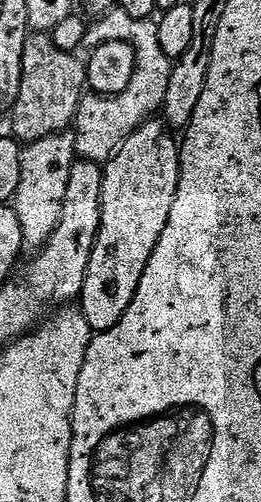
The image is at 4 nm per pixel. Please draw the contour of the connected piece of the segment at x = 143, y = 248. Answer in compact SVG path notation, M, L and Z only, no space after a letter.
M151 118L120 145L114 157L105 165L102 174L102 225L94 243L92 258L88 262L80 297L84 318L88 318L88 326L95 333L116 326L116 322L124 318L136 294L136 286L140 286L144 266L148 266L148 258L152 258L152 250L156 250L160 234L164 234L168 214L172 214L172 202L176 198L182 165L180 144L176 136L174 140L173 135L175 136L175 133L161 119Z

